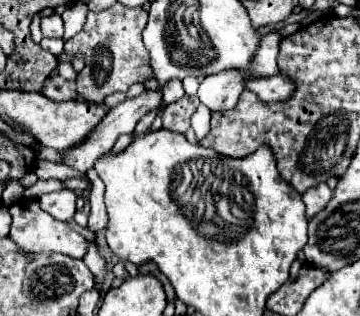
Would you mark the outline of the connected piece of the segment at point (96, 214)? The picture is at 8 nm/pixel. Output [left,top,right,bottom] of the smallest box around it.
[87,170,109,232]

